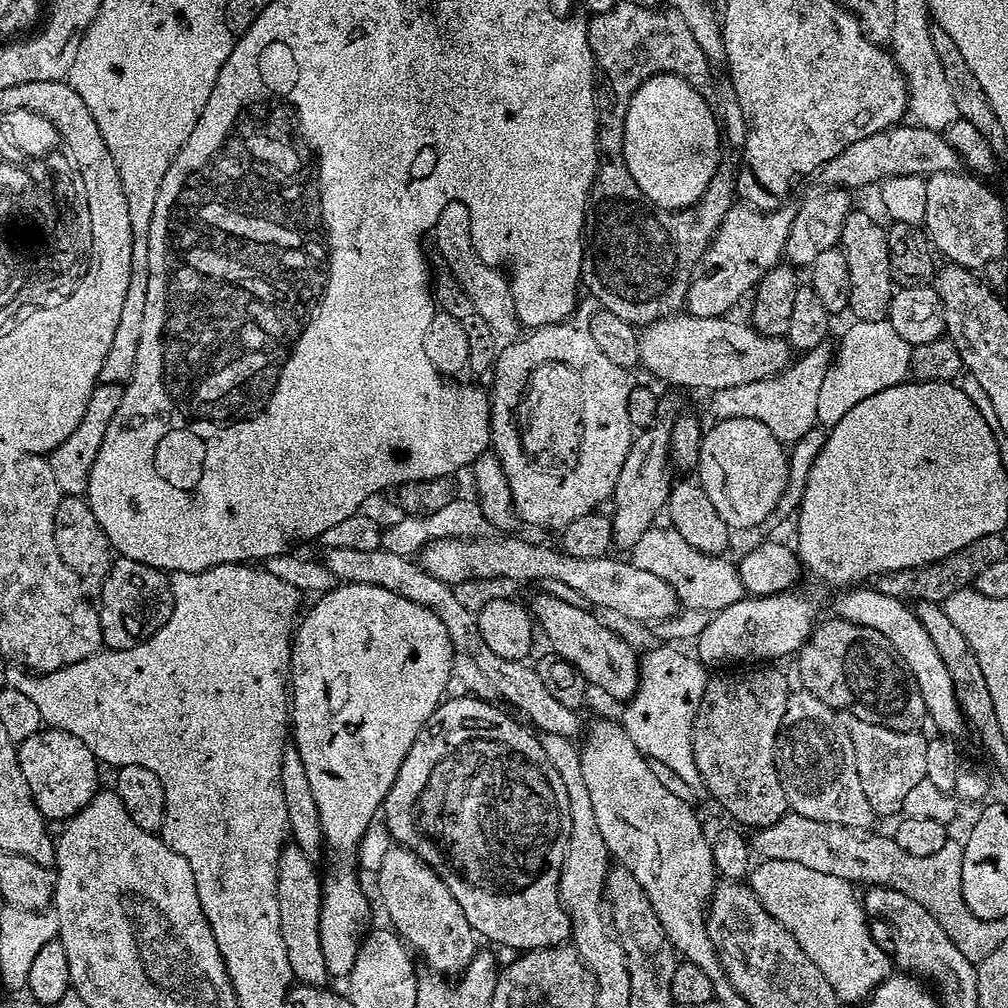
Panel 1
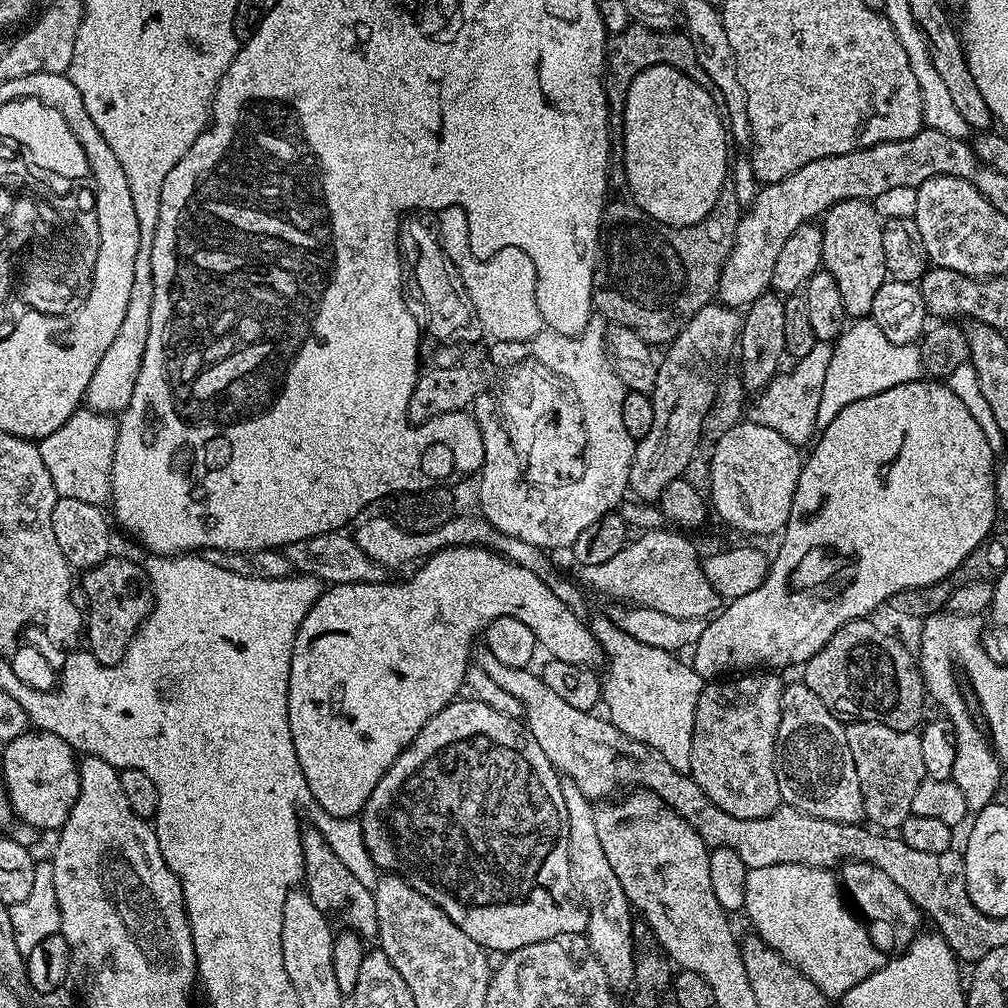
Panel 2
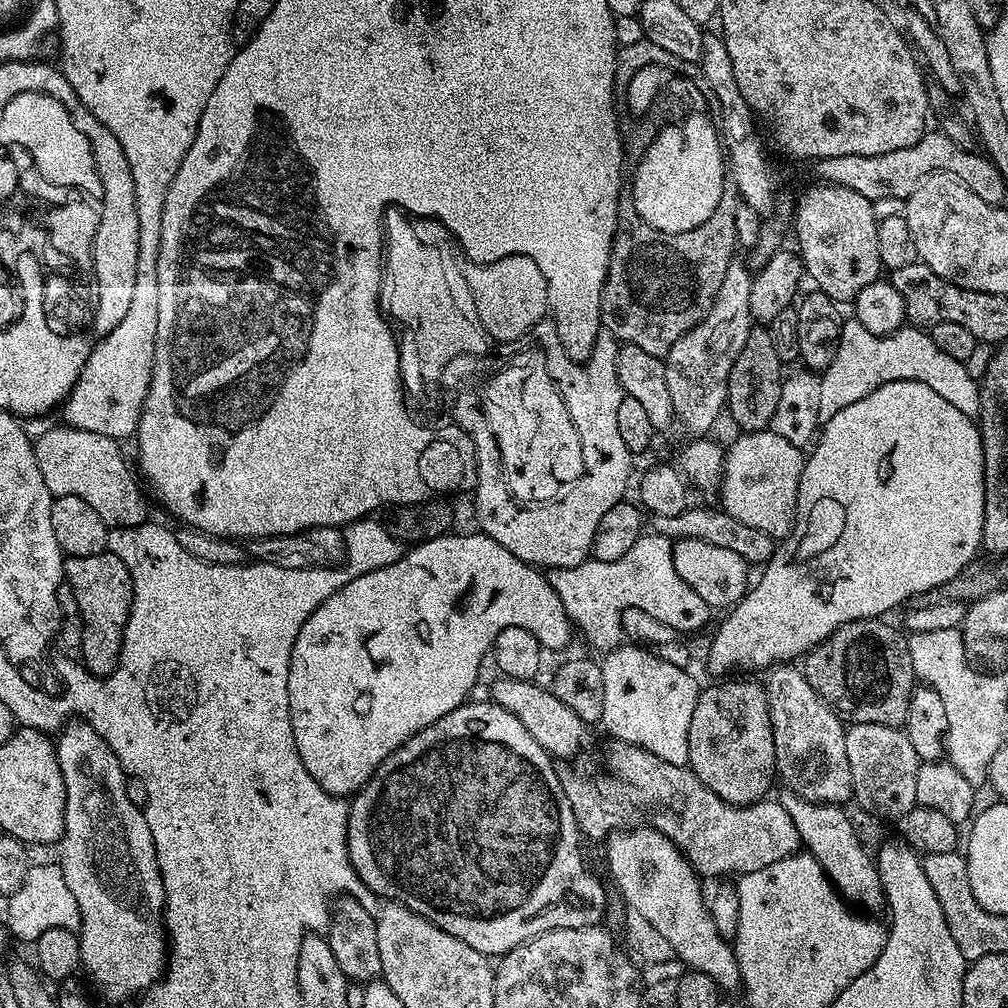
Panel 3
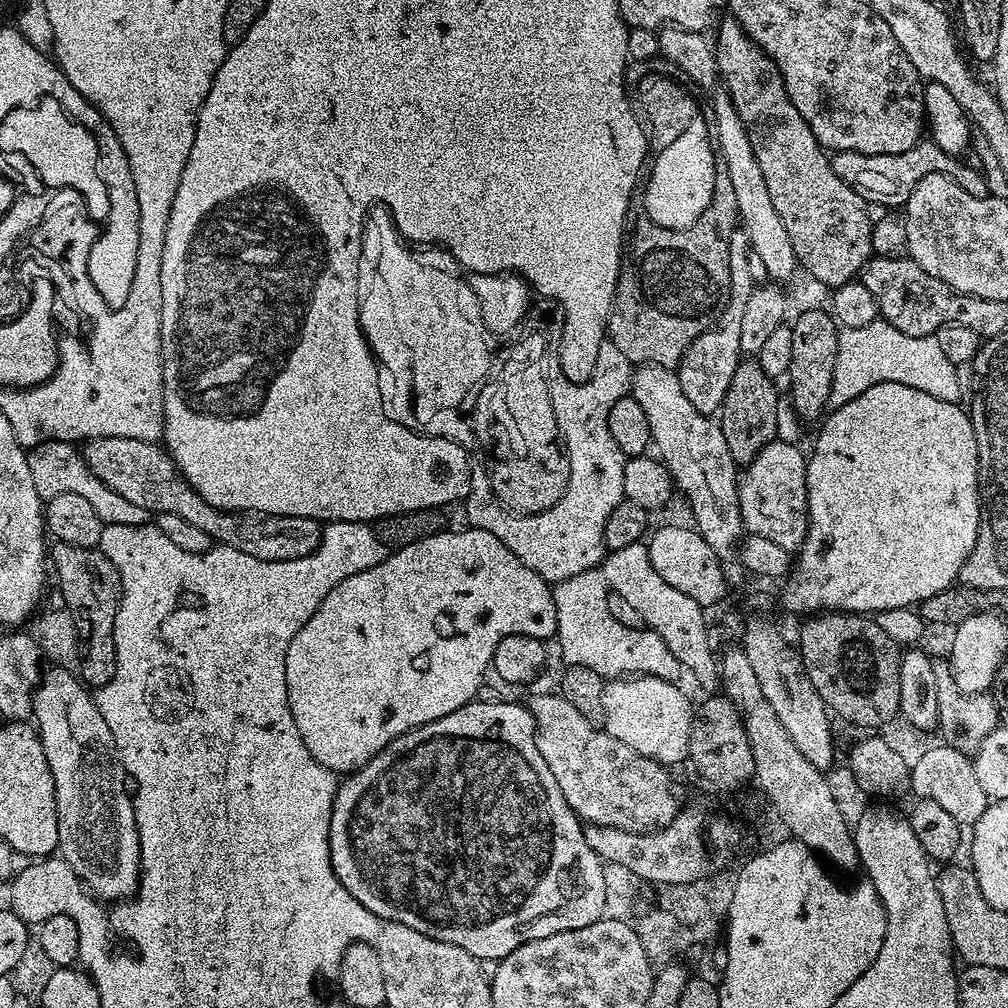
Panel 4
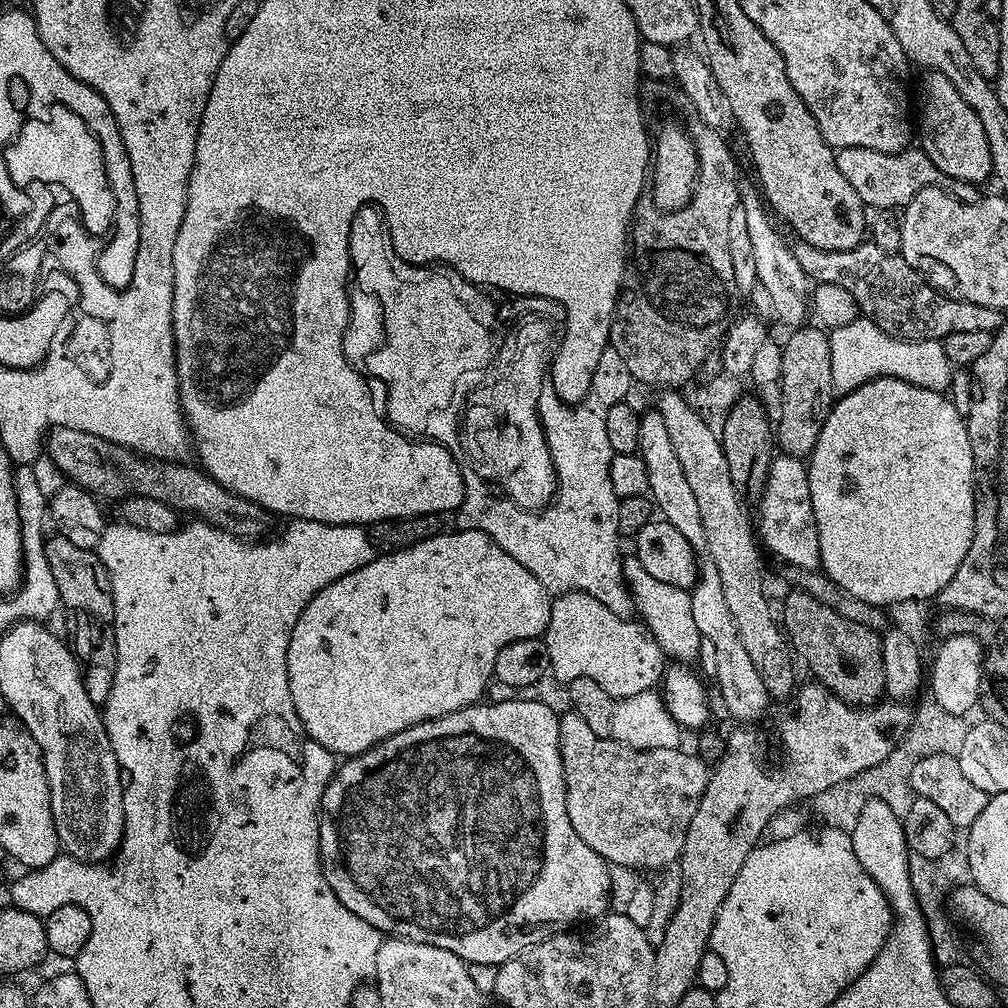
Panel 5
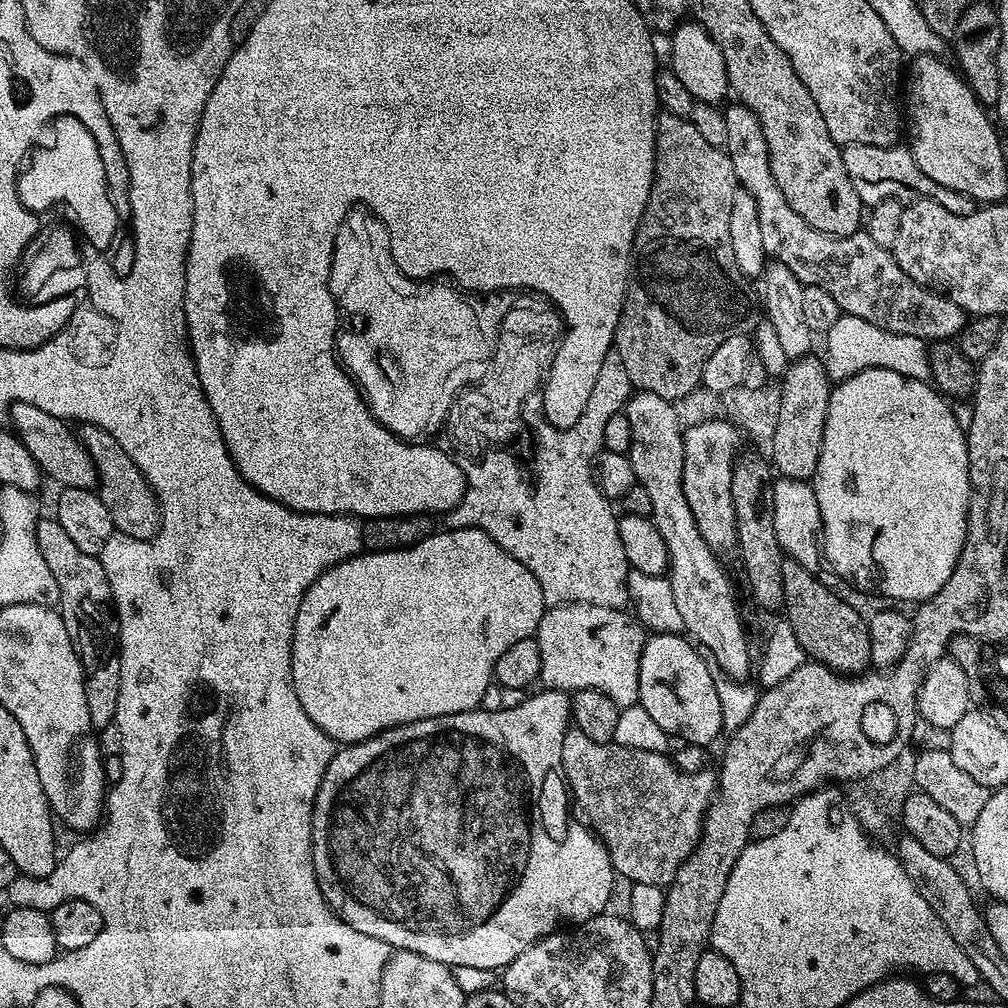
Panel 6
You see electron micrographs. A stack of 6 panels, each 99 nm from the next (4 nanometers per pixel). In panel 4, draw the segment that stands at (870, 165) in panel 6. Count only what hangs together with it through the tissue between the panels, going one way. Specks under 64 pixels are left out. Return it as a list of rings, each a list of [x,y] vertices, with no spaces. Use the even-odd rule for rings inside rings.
[[[921,142],[914,145],[910,150],[902,154],[858,154],[857,152],[837,152],[831,157],[834,166],[834,174],[846,182],[863,200],[868,203],[882,203],[887,206],[907,205],[910,194],[914,186],[926,174],[942,174],[948,176],[962,190],[968,191],[975,196],[987,196],[987,178],[985,173],[978,167],[971,168],[968,164],[963,164],[963,159],[948,156],[946,150],[942,150],[931,142]]]

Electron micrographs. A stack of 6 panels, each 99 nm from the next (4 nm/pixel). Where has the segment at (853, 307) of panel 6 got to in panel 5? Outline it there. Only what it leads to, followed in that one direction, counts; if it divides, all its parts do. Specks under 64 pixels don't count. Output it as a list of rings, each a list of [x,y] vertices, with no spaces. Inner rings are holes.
[[[803,242],[793,243],[791,247],[794,258],[798,258],[809,281],[842,286],[842,290],[854,294],[854,302],[867,319],[875,322],[886,334],[897,336],[900,340],[942,342],[950,334],[973,330],[995,333],[1006,323],[1005,313],[996,308],[956,300],[945,292],[939,292],[919,272],[915,272],[903,256],[882,250],[877,244],[861,242],[857,248],[837,252]]]

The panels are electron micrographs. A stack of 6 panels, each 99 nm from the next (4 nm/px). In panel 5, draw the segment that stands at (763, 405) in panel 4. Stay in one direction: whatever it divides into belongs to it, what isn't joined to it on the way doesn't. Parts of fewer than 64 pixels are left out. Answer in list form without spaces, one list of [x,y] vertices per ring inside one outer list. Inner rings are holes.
[[[748,394],[741,395],[740,400],[729,410],[718,435],[726,454],[726,466],[730,466],[730,482],[734,482],[734,490],[745,502],[759,501],[774,459],[774,424],[763,403],[757,397],[755,400]]]

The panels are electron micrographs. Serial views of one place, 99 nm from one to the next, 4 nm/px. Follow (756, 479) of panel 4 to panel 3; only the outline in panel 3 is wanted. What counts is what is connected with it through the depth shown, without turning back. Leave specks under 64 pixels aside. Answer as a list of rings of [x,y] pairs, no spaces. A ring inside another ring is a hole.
[[[771,430],[745,432],[737,437],[732,445],[727,445],[724,454],[724,476],[720,479],[718,489],[719,507],[726,514],[756,530],[764,531],[775,538],[787,538],[796,522],[796,499],[806,459],[805,453]]]

